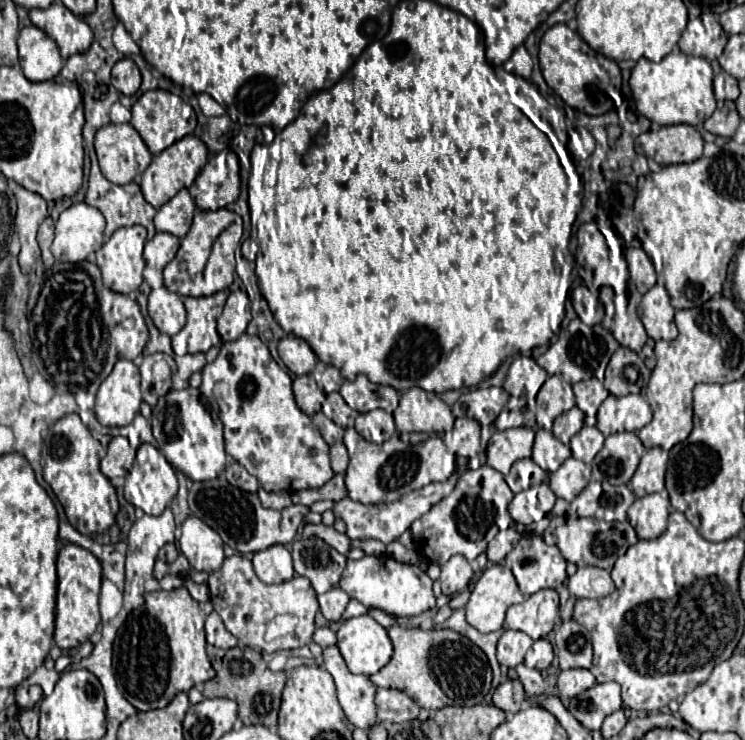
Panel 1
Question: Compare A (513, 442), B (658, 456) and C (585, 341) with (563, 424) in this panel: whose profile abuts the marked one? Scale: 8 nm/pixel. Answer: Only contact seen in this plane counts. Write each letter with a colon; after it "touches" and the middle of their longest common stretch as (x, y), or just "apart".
A: apart
B: apart
C: apart

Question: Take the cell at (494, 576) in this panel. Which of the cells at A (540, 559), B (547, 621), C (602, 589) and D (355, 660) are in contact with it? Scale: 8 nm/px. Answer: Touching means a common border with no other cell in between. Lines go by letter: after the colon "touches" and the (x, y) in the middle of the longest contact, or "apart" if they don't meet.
A: touches (515, 579)
B: touches (508, 608)
C: apart
D: apart

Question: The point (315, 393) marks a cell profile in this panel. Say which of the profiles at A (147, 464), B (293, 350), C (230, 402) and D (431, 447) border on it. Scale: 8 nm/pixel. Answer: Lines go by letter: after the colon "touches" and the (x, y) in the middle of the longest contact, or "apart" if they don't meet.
A: apart
B: touches (303, 374)
C: touches (295, 400)
D: apart

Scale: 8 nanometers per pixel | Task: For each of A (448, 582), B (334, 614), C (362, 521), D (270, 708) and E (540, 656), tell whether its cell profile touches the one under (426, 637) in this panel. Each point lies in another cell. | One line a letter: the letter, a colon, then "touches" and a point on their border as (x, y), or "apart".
A: apart
B: apart
C: apart
D: apart
E: apart

